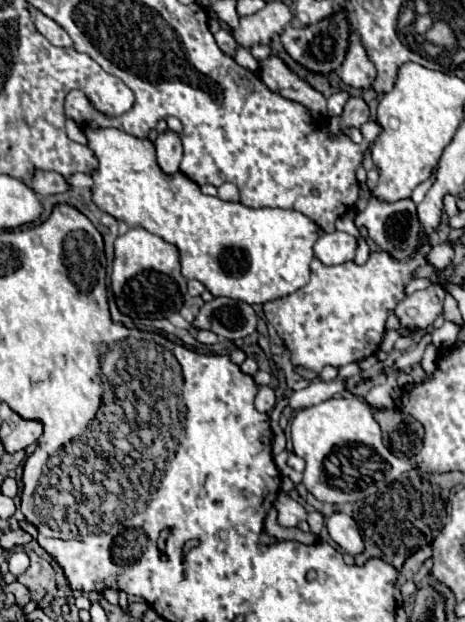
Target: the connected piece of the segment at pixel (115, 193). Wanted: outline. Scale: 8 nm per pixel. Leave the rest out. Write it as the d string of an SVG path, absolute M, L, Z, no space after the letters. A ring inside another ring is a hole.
M84 125L82 133L88 139L88 147L98 159L98 167L92 171L92 201L100 211L124 221L128 227L142 227L164 241L176 245L180 253L182 275L186 279L198 279L214 297L232 297L244 303L266 303L294 293L304 287L310 279L310 261L314 259L314 243L322 235L322 229L298 211L260 207L252 209L242 203L222 201L220 197L210 197L200 191L200 187L182 175L166 175L156 161L156 147L148 137L134 137L114 127L90 127Z

